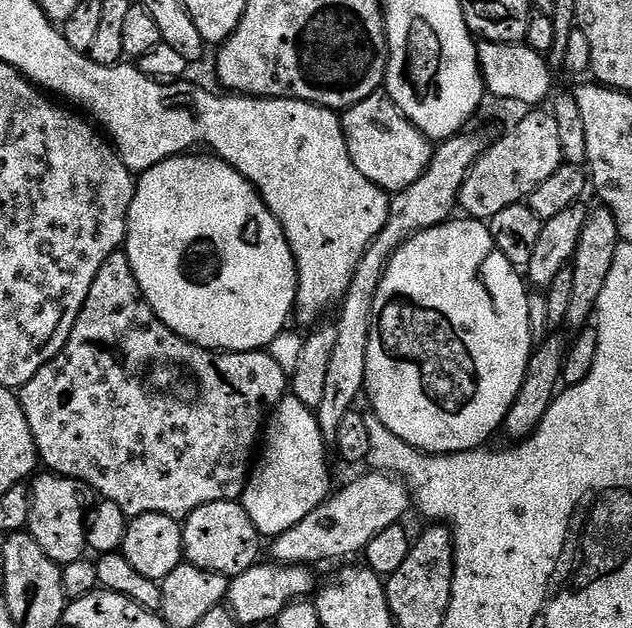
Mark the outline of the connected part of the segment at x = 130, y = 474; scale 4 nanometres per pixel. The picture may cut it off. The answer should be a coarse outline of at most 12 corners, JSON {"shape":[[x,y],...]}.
{"shape":[[101,264],[18,391],[40,463],[128,519],[242,499],[288,390]]}

